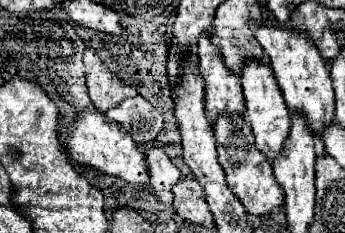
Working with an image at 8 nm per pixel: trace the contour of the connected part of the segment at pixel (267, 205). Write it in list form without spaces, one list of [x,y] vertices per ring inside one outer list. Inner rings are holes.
[[[220,116],[214,124],[214,134],[216,134],[216,144],[218,144],[216,146],[218,158],[226,172],[228,186],[240,198],[244,208],[254,216],[268,216],[272,212],[278,212],[284,204],[284,194],[272,174],[270,162],[264,158],[264,154],[260,150],[256,150],[250,124],[242,116],[238,116],[238,118]]]

